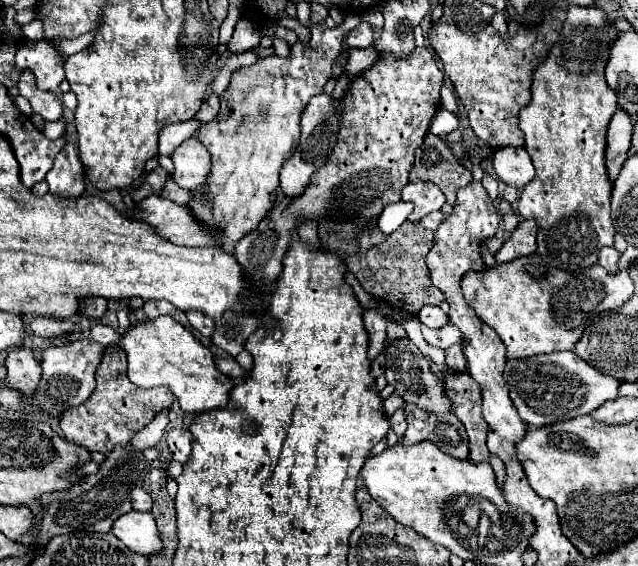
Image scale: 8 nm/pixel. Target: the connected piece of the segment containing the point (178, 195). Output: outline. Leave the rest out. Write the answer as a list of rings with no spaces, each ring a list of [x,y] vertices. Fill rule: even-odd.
[[[171,177],[167,179],[165,189],[163,189],[161,195],[167,197],[167,199],[171,199],[171,201],[175,201],[175,203],[179,203],[179,205],[187,205],[189,201],[193,201],[193,193],[187,191],[187,189],[183,189],[183,187],[179,187]]]

